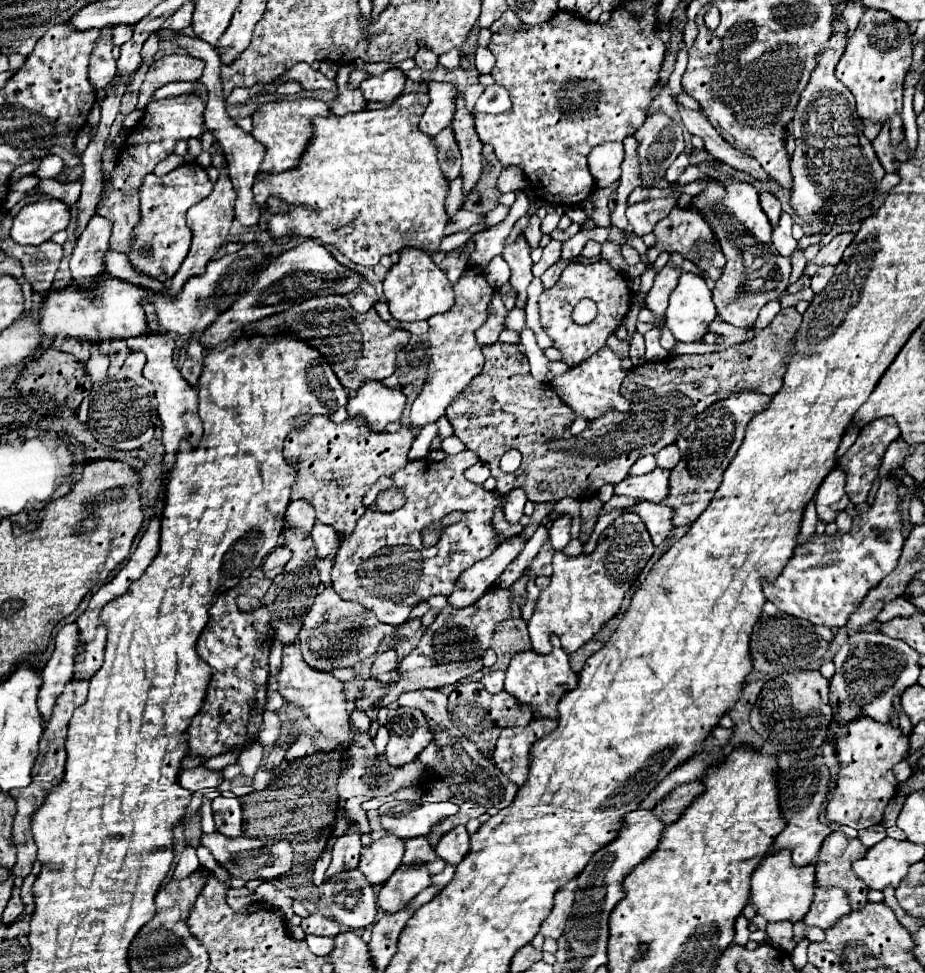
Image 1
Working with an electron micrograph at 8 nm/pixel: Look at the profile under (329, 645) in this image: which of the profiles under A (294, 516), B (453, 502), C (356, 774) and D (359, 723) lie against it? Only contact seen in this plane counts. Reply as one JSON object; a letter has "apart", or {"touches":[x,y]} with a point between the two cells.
{"A":"apart","B":{"touches":[357,603]},"C":{"touches":[307,663]},"D":"apart"}

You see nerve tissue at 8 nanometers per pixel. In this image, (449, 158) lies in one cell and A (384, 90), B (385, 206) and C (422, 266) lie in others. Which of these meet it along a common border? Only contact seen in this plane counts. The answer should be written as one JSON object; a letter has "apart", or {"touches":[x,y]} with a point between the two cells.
{"A":"apart","B":{"touches":[438,160]},"C":"apart"}

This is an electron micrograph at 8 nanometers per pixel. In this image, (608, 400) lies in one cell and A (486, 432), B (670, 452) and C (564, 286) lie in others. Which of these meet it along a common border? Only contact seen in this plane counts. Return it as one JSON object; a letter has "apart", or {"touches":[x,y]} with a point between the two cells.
{"A":{"touches":[614,409]},"B":"apart","C":{"touches":[588,357]}}

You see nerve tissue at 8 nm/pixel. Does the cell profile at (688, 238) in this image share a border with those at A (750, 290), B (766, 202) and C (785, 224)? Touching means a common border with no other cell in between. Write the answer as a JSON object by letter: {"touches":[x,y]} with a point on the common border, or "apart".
{"A":{"touches":[712,232]},"B":"apart","C":"apart"}

